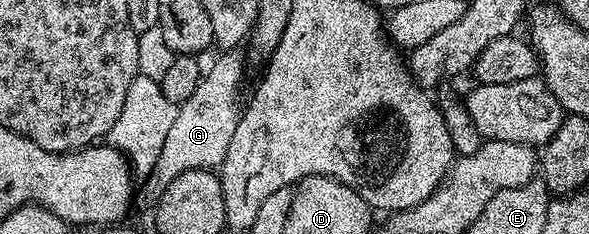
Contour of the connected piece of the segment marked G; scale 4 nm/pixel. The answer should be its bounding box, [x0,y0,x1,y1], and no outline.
[144,52,242,200]

